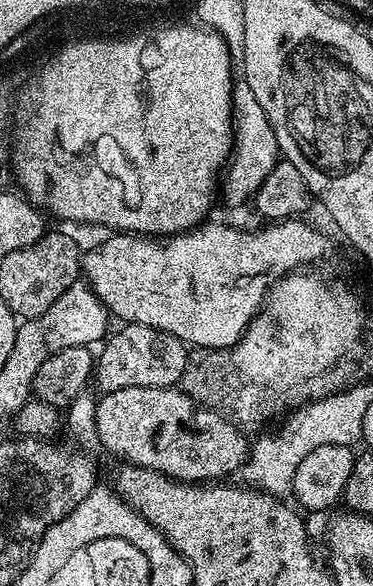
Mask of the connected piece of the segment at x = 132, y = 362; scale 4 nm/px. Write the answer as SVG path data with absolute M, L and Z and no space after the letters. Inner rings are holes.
M128 322L118 328L120 330L115 335L112 333L102 343L101 349L103 351L100 354L98 351L93 362L93 382L94 385L95 383L99 385L98 393L100 395L117 392L121 388L165 388L166 386L175 388L180 385L189 361L187 343L181 341L177 336L166 334L157 328L149 328L145 324L137 324L136 322Z

